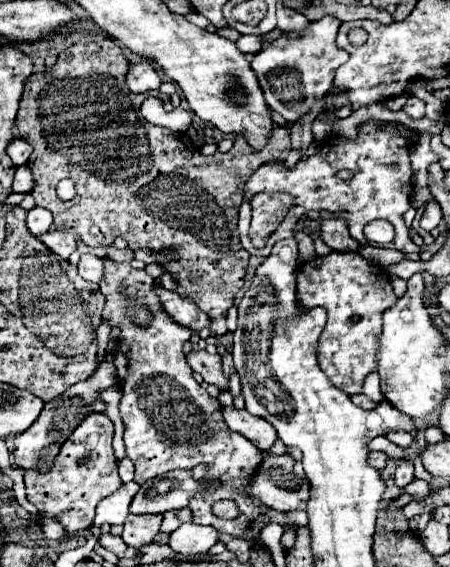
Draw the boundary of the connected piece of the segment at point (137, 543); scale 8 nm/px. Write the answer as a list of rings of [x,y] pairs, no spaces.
[[[129,514],[127,520],[125,520],[125,530],[121,534],[123,542],[131,548],[141,548],[149,542],[153,542],[155,534],[159,532],[159,526],[161,526],[161,516],[157,514],[147,514],[147,516],[135,516],[135,514]]]

